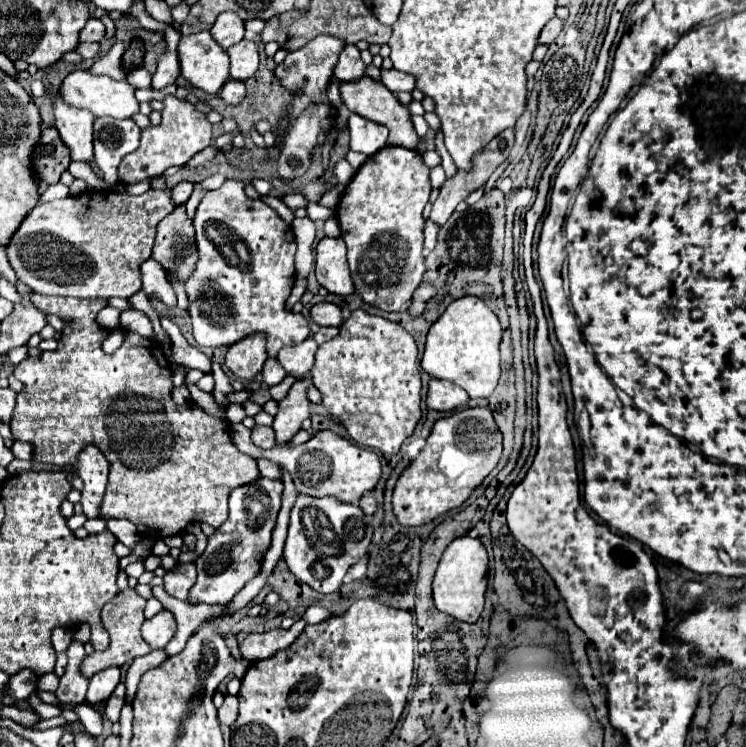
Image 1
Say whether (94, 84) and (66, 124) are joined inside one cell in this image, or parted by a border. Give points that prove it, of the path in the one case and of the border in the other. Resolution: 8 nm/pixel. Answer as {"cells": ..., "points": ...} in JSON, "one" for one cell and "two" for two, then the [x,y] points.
{"cells":"two","points":[[59,92],[69,105],[88,109],[96,118]]}

